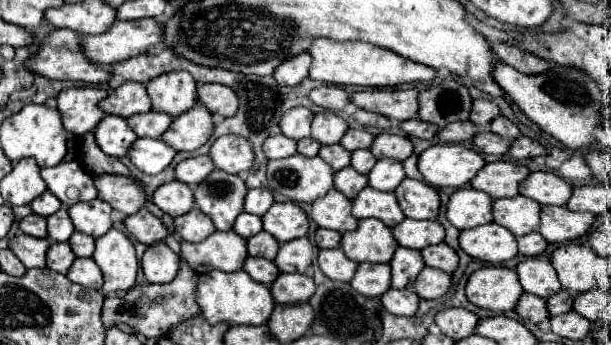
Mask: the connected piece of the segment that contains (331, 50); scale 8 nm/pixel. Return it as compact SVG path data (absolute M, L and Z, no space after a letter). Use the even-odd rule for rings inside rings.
M316 38L316 42L312 42L308 52L312 56L310 78L326 84L370 82L370 84L354 84L354 86L384 88L384 86L398 86L404 82L430 82L436 76L436 70L432 70L430 66L412 62L408 58L398 56L392 50L386 50L368 42L334 42L330 38Z

